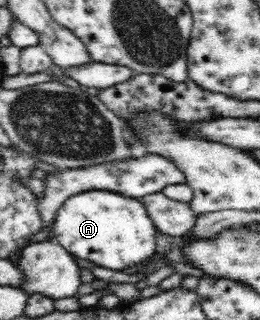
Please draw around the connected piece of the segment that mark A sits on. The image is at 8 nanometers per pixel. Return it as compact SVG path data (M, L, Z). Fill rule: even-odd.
M109 190L80 191L67 198L58 207L51 230L54 240L70 254L110 270L122 270L146 260L157 245L155 224L140 199Z

